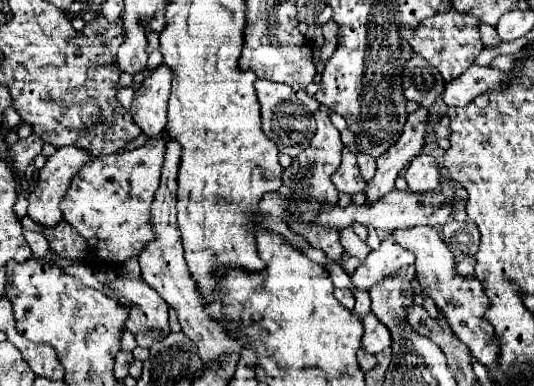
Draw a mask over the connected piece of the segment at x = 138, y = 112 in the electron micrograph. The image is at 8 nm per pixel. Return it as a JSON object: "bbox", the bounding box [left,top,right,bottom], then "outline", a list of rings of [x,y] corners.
{"bbox":[131,65,171,137],"outline":[[[159,65],[151,71],[151,75],[143,81],[141,89],[133,97],[131,115],[133,121],[141,127],[143,135],[157,137],[165,129],[165,113],[167,113],[167,97],[171,89],[171,73],[165,65]]]}

